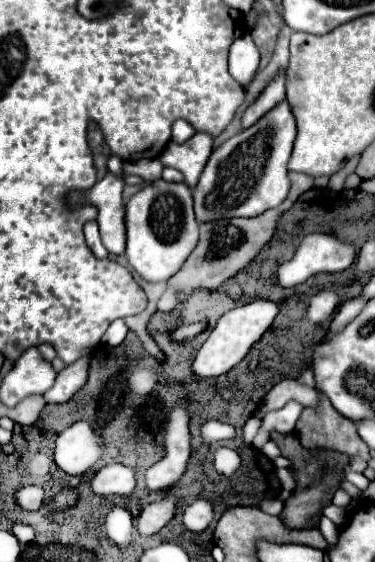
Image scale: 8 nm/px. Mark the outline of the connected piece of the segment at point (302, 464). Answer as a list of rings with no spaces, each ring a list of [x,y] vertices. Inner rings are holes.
[[[272,432],[270,438],[278,444],[282,456],[292,460],[292,474],[296,480],[296,488],[292,492],[292,496],[284,502],[284,510],[280,514],[280,520],[292,528],[292,530],[300,530],[300,528],[316,528],[320,514],[322,514],[322,504],[330,504],[332,494],[338,490],[340,486],[340,476],[342,476],[342,468],[344,464],[350,460],[344,454],[332,452],[328,450],[328,456],[318,454],[318,460],[312,458],[310,460],[310,452],[306,448],[302,448],[302,444],[298,442],[298,438],[294,434],[280,434],[280,432]],[[316,460],[316,462],[314,462]],[[324,464],[326,464],[326,472],[324,472]]]

